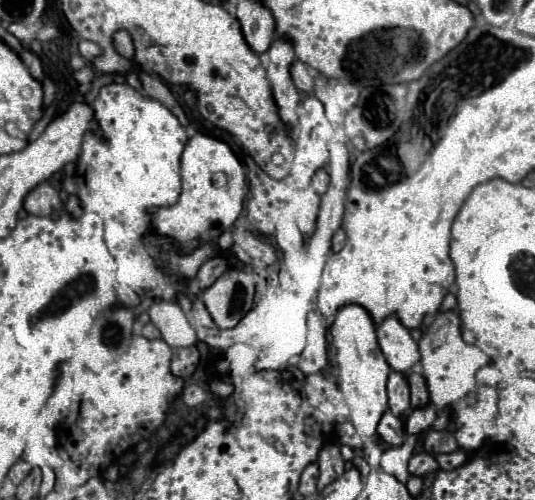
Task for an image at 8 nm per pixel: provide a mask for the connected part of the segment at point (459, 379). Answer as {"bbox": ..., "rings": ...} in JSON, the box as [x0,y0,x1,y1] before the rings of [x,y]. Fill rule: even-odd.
{"bbox":[406,311,490,433],"rings":[[[454,311],[438,313],[434,323],[428,327],[428,331],[418,341],[420,355],[422,355],[422,367],[424,367],[424,379],[428,383],[430,391],[430,405],[424,409],[414,409],[406,419],[406,433],[422,433],[432,427],[436,413],[444,409],[446,405],[458,401],[466,393],[476,389],[476,371],[490,363],[490,357],[482,353],[478,347],[464,343],[460,335],[460,319]]]}

